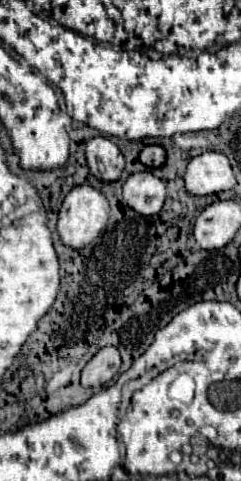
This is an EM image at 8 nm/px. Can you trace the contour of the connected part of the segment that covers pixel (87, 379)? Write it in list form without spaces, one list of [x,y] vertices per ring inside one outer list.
[[[114,346],[102,348],[82,370],[82,386],[102,386],[112,380],[120,370],[122,358]]]

